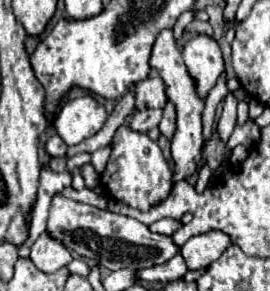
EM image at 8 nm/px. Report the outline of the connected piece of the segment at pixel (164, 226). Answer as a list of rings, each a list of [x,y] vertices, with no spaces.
[[[163,218],[163,220],[157,220],[157,222],[153,222],[149,228],[153,230],[153,232],[157,232],[157,234],[173,234],[177,228],[179,228],[181,224],[177,222],[177,220],[171,220],[171,218]]]

